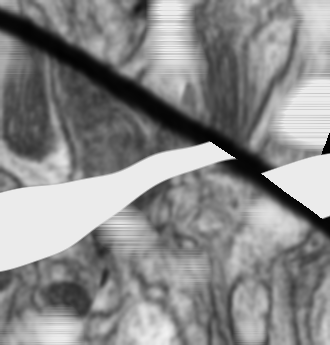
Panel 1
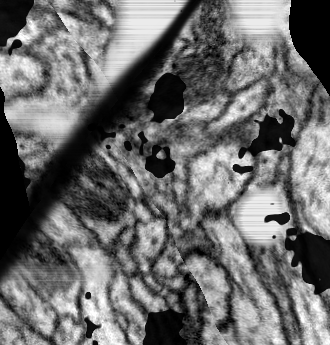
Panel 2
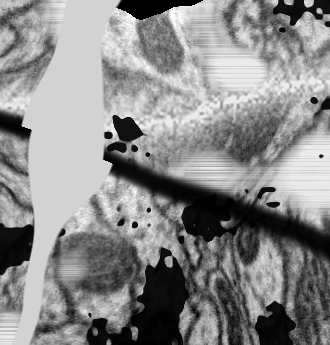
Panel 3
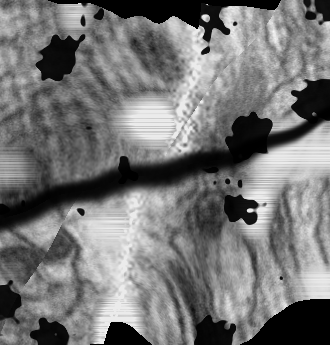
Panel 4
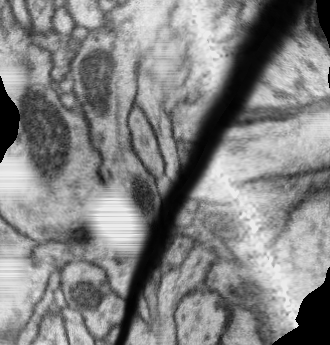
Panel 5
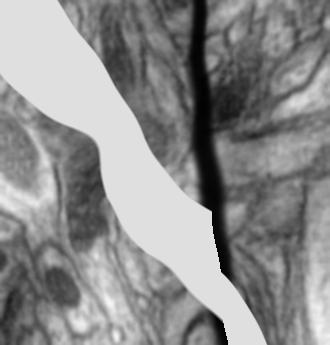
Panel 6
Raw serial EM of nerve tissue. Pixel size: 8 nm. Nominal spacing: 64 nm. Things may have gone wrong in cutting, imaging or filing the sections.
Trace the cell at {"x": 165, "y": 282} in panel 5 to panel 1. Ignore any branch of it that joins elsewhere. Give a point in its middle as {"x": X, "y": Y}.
{"x": 283, "y": 227}

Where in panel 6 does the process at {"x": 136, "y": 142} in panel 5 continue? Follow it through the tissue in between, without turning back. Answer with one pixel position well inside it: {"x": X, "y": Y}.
{"x": 168, "y": 90}

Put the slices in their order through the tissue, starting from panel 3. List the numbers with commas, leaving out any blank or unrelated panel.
3, 4, 2, 1, 6, 5

